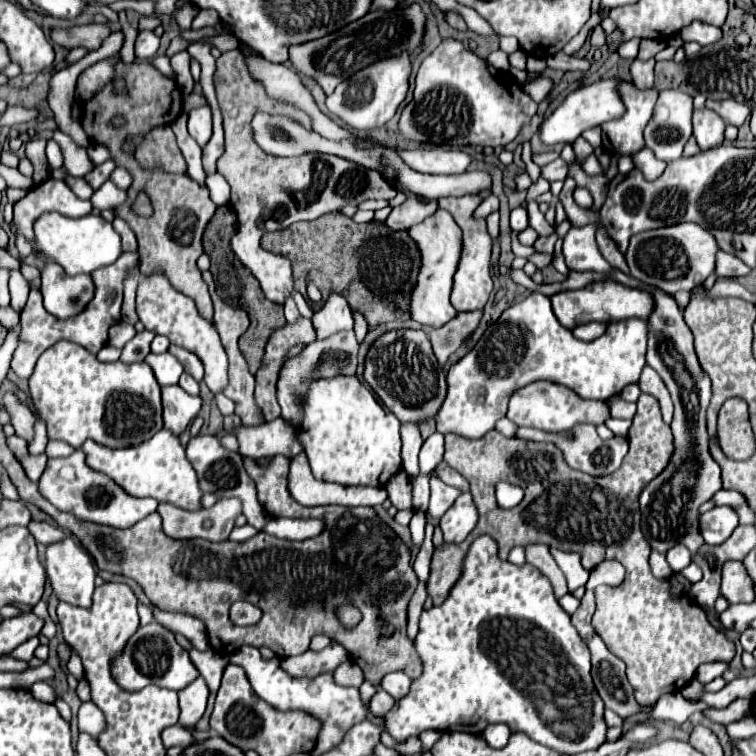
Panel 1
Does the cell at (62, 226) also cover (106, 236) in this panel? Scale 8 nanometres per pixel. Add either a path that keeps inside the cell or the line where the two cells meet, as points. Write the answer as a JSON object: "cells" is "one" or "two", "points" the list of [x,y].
{"cells":"one","points":[[84,240]]}

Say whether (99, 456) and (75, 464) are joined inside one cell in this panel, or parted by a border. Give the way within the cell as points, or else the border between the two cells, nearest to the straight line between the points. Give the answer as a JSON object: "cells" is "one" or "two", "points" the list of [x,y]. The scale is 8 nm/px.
{"cells":"two","points":[[81,448],[86,454],[86,463],[92,469],[110,476],[111,480],[122,486],[131,496],[154,498],[159,503]]}

